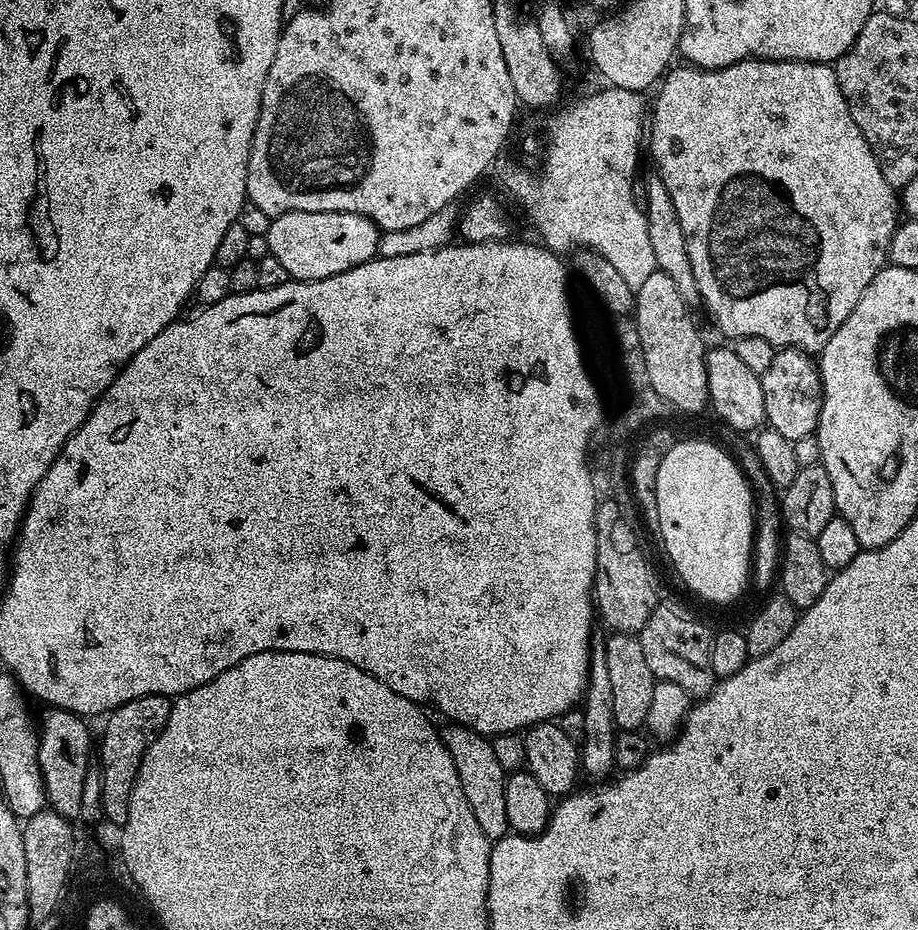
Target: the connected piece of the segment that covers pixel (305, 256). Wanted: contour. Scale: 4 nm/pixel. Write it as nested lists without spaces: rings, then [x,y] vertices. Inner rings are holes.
[[[287,212],[275,217],[267,234],[268,251],[286,266],[292,280],[321,280],[334,274],[342,274],[354,266],[362,266],[367,260],[377,259],[380,250],[381,231],[376,223],[362,214],[353,212]]]

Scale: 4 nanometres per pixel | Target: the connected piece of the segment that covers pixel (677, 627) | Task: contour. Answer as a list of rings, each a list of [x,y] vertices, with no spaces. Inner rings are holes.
[[[658,606],[638,635],[642,654],[650,665],[650,674],[657,680],[682,686],[689,698],[703,698],[712,693],[718,683],[718,677],[714,674],[714,666],[710,666],[713,633],[708,632],[706,625],[699,624],[672,608]]]

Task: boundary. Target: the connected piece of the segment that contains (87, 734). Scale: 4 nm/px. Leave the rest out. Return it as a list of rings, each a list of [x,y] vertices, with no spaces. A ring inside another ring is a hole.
[[[52,708],[38,724],[39,742],[37,760],[44,779],[47,807],[53,812],[76,818],[84,812],[84,791],[88,766],[94,760],[94,736],[88,729],[89,721],[61,708]]]

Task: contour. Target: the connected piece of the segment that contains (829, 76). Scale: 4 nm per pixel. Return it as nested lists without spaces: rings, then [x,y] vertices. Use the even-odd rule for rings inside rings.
[[[743,60],[725,68],[676,67],[669,67],[655,89],[655,92],[657,91],[656,109],[653,107],[650,112],[650,124],[652,120],[652,160],[656,163],[655,175],[660,176],[662,182],[666,182],[666,190],[670,190],[670,202],[674,202],[674,211],[678,213],[678,222],[682,222],[682,234],[686,238],[686,250],[690,254],[690,270],[694,270],[694,282],[700,291],[700,300],[702,304],[708,307],[713,322],[729,338],[737,336],[766,338],[766,342],[770,342],[773,348],[777,350],[781,348],[801,348],[802,351],[809,354],[819,353],[820,349],[826,346],[826,342],[830,342],[830,338],[838,330],[838,326],[842,326],[842,322],[846,322],[846,318],[850,318],[850,310],[854,310],[854,306],[858,306],[858,298],[862,298],[862,290],[866,290],[866,286],[870,286],[870,278],[874,278],[874,274],[878,274],[878,270],[885,267],[888,260],[890,238],[894,234],[898,223],[898,217],[896,217],[896,212],[898,216],[897,193],[888,185],[886,178],[882,178],[882,170],[878,166],[866,138],[862,138],[862,130],[858,130],[858,126],[850,114],[850,106],[846,106],[846,98],[838,86],[835,67],[832,64],[811,64],[805,60]]]

